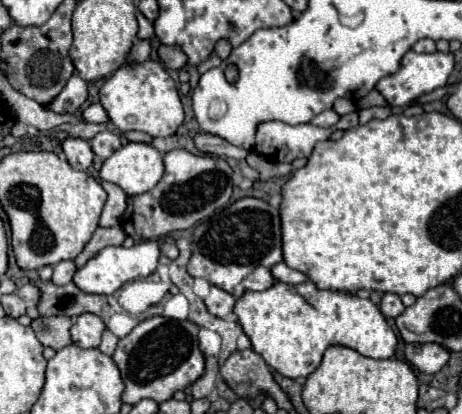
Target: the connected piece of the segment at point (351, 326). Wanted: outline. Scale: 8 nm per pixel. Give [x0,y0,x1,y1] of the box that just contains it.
[234,281,398,378]

